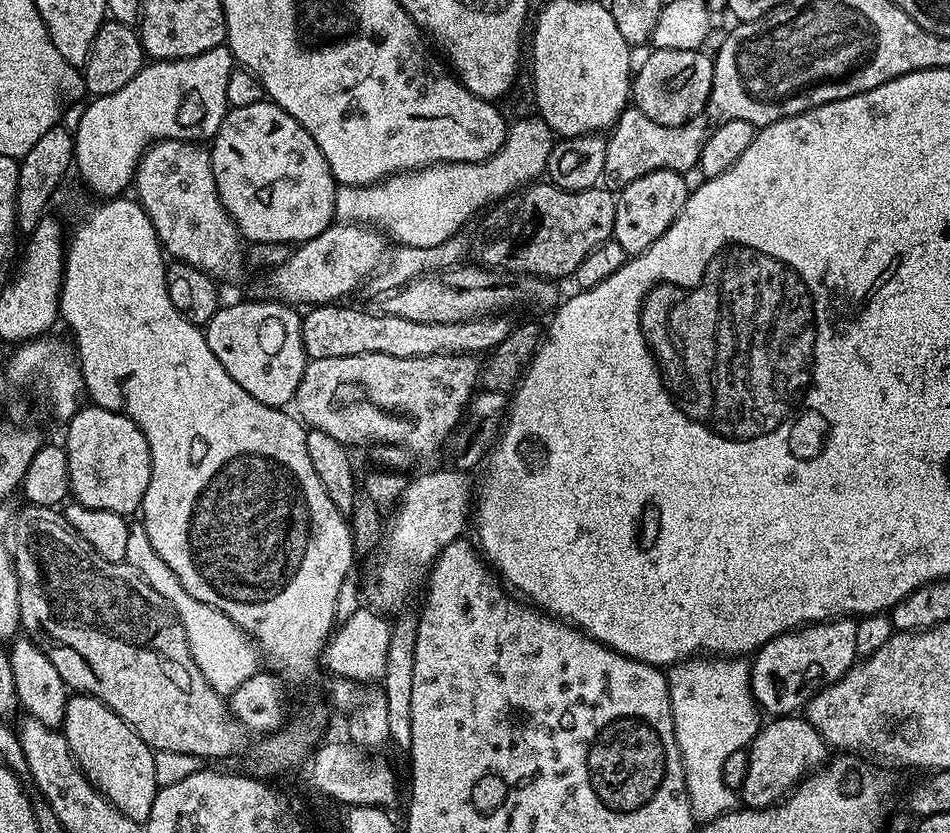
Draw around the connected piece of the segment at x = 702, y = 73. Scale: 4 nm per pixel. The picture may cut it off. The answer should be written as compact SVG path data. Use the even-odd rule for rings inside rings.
M657 48L649 53L641 64L639 61L632 78L630 100L634 107L662 126L682 126L701 115L714 82L713 57L704 50Z

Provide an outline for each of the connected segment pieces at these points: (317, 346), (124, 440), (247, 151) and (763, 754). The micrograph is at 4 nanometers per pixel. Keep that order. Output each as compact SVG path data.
M333 302L330 304L317 304L315 306L309 307L307 311L303 313L300 325L302 326L302 342L304 343L304 353L308 355L309 360L317 360L318 358L350 358L350 354L394 354L394 358L418 358L419 356L433 356L434 354L442 354L443 352L454 352L457 354L487 354L492 351L492 349L498 346L498 342L502 342L502 338L506 338L506 334L510 334L514 327L513 321L508 321L509 318L504 314L493 314L490 316L481 316L478 320L463 320L462 322L450 322L449 324L431 324L430 322L410 322L410 318L398 318L397 316L391 316L390 314L386 314L385 312L381 312L379 310L373 310L373 312L363 312L360 308L340 308L339 303Z
M82 406L71 420L67 421L66 428L68 433L62 439L62 447L68 453L68 486L70 489L70 496L73 501L82 506L90 506L94 510L110 510L114 514L123 516L125 518L131 517L131 512L134 514L140 512L140 503L144 501L146 494L146 486L150 486L150 450L146 438L142 434L142 430L138 430L138 426L128 416L124 416L121 412L111 412L105 408L98 408L95 406Z
M265 98L254 102L254 106L229 108L218 134L210 141L210 155L218 198L245 241L299 246L318 238L322 230L334 223L338 185L330 174L330 166L326 166L326 158L322 158L322 150L318 150L318 142L271 100Z
M800 714L769 719L746 751L746 778L738 789L738 796L750 808L771 808L779 804L805 776L815 772L830 756L829 745L825 744L822 734L818 734L811 722Z

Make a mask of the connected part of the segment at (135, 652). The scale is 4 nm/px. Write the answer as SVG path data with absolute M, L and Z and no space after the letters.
M28 506L25 509L25 512L19 513L14 524L14 559L20 583L20 626L23 635L34 641L44 651L46 658L54 662L58 674L62 674L62 682L68 685L73 693L93 696L101 700L106 707L114 710L114 714L118 714L118 718L122 718L135 730L138 738L142 738L142 742L149 744L156 752L177 752L207 758L207 756L232 756L235 752L242 751L248 744L249 733L233 718L227 699L221 693L215 692L210 682L206 682L202 670L198 670L192 657L192 645L186 638L186 630L182 630L182 622L172 608L172 603L162 598L162 594L158 594L158 590L151 588L140 577L138 570L134 570L128 563L106 562L106 558L102 558L102 554L98 554L94 546L90 546L90 542L82 539L66 523L63 515L56 508Z

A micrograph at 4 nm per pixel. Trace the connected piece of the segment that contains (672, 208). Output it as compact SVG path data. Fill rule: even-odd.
M654 170L650 174L642 174L642 178L634 178L634 182L619 189L612 239L628 252L629 257L642 254L654 246L654 242L658 242L666 230L670 230L682 206L686 206L688 194L681 173L674 170Z

